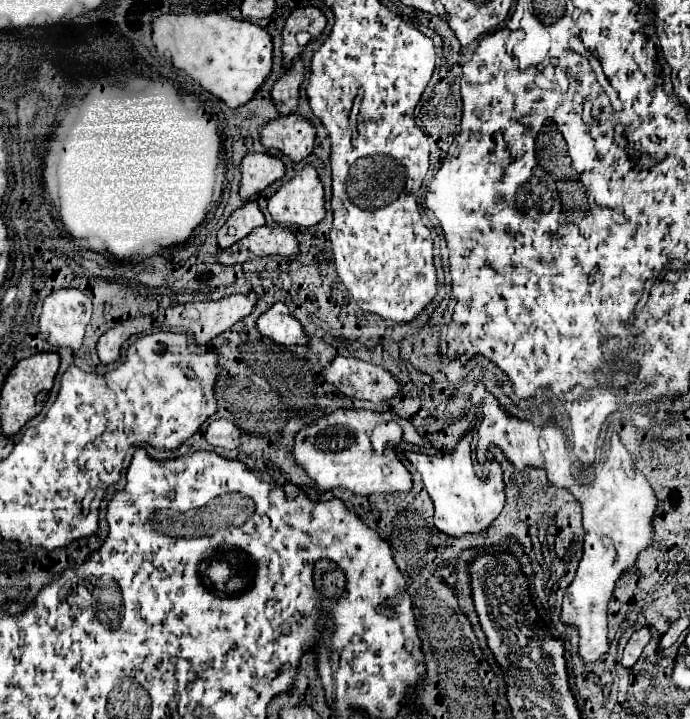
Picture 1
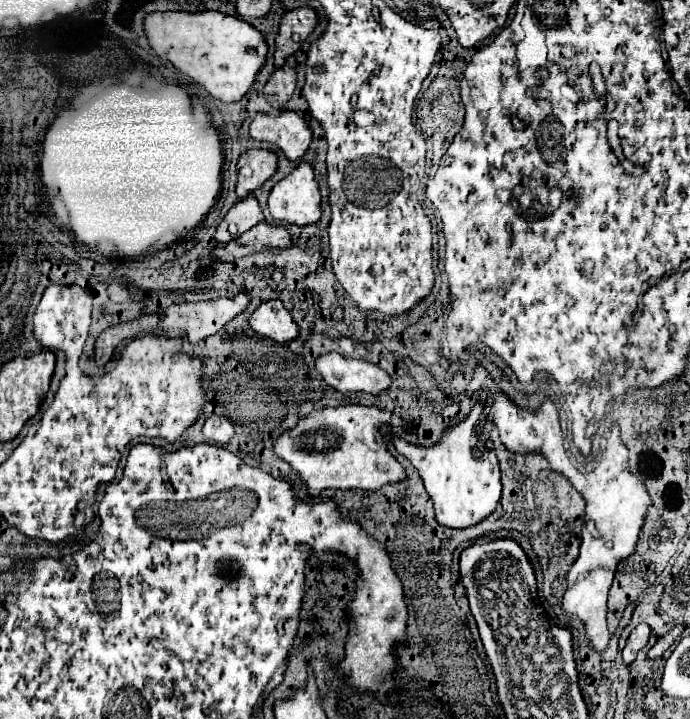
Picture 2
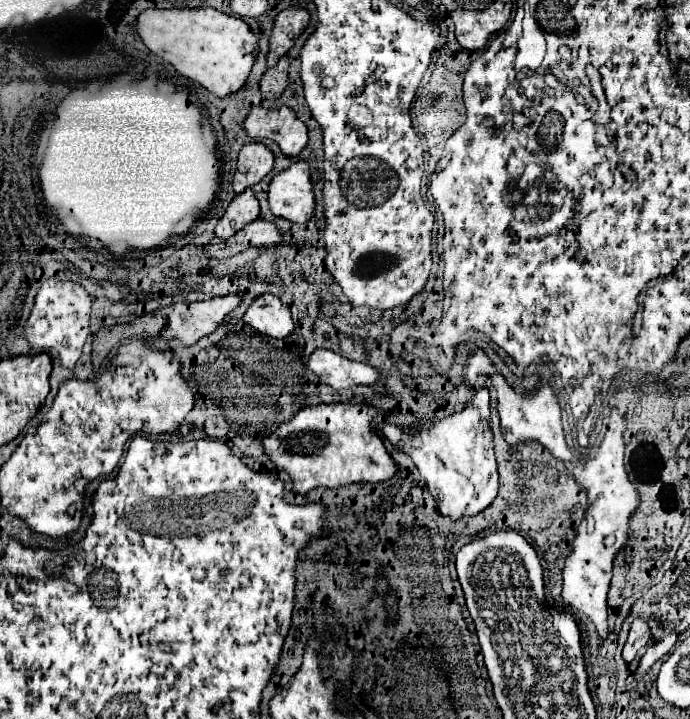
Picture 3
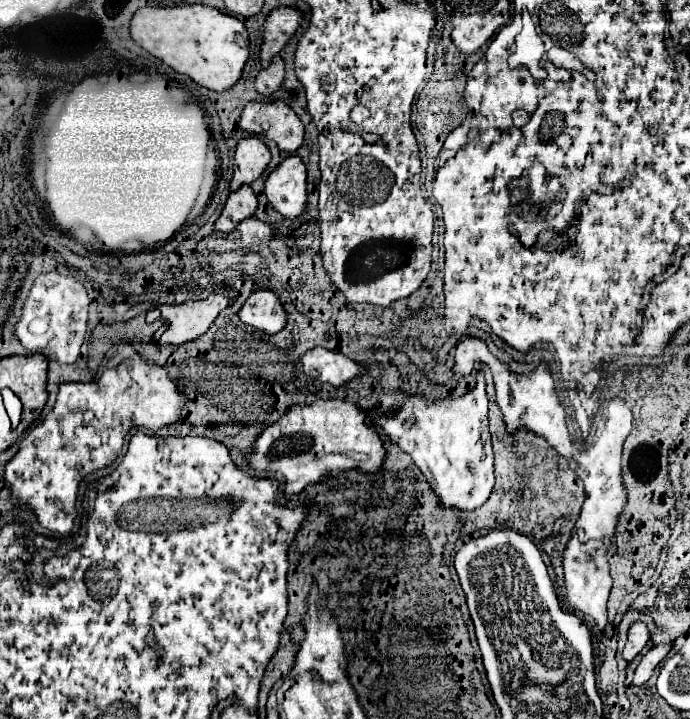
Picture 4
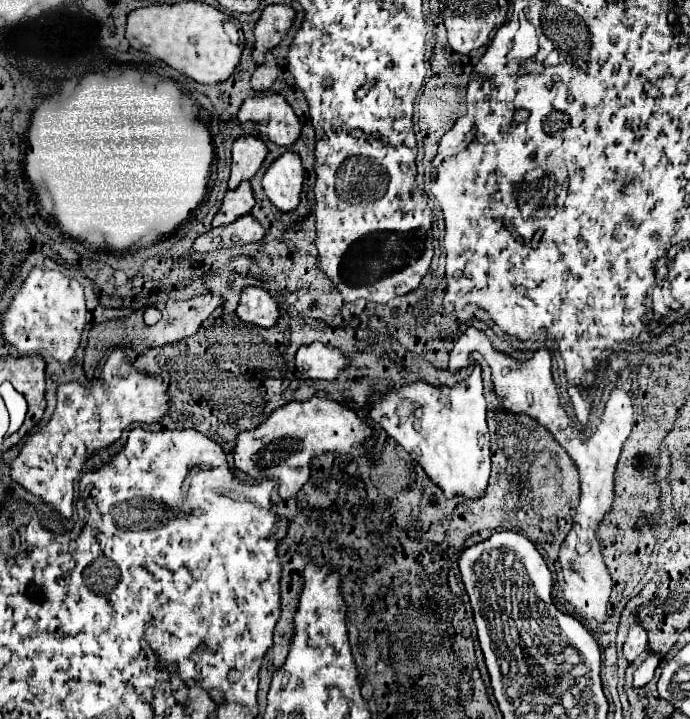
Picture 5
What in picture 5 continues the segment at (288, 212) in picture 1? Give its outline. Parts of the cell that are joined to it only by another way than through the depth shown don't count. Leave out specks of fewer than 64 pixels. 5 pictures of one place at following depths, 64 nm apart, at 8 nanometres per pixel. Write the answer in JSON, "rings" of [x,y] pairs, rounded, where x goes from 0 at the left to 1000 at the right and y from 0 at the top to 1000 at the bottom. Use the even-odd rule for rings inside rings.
{"rings":[[[412,211],[383,242],[380,259],[406,295],[423,295],[435,284],[441,234],[429,211]]]}

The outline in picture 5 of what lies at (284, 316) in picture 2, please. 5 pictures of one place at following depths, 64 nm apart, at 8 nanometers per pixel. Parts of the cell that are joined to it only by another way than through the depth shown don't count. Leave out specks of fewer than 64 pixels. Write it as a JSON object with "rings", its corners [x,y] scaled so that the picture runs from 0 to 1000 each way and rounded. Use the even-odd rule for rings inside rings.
{"rings":[[[354,401],[348,423],[342,428],[342,439],[357,451],[394,456],[406,442],[406,426],[386,403]]]}

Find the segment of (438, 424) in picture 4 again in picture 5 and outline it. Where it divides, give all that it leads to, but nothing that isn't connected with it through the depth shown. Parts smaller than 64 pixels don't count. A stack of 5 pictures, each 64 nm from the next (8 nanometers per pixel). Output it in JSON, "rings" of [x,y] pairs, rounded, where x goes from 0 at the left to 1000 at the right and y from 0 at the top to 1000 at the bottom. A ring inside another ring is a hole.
{"rings":[[[690,506],[684,520],[661,540],[603,531],[571,540],[559,551],[539,548],[542,567],[536,570],[536,581],[614,651],[646,693],[672,690],[678,695],[693,695],[701,690],[710,665],[710,604],[699,542],[696,509]]]}

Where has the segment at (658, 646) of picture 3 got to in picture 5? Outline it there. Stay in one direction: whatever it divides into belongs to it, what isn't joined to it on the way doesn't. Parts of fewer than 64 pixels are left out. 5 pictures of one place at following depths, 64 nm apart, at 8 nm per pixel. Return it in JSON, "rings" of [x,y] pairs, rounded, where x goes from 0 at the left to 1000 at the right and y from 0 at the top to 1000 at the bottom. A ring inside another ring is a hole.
{"rings":[[[942,907],[936,912],[936,918],[925,926],[925,932],[919,935],[919,954],[928,957],[928,954],[936,954],[945,943],[948,943],[948,932],[954,929],[957,924],[957,912],[951,912],[948,907]]]}

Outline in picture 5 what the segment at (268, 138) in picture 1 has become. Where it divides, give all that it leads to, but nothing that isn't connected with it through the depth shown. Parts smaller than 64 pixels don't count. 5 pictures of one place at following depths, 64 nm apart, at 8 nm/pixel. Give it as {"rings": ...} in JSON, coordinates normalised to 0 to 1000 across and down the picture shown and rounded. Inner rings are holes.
{"rings":[[[406,131],[359,136],[345,156],[345,167],[354,181],[371,181],[412,206],[420,206],[438,184],[432,161]]]}

